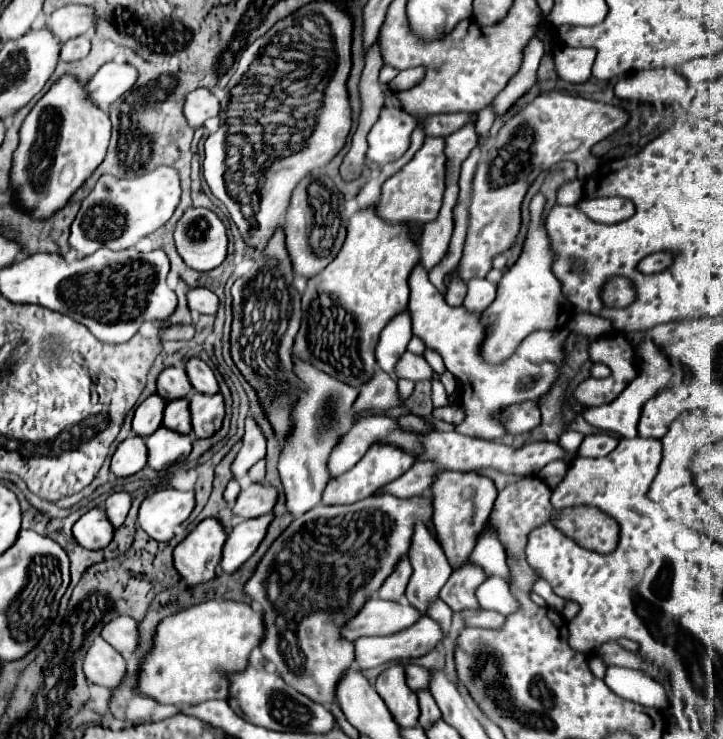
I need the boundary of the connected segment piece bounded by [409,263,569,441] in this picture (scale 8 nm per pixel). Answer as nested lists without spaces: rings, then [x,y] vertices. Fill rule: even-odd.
[[[417,263],[411,271],[409,287],[409,313],[413,319],[413,335],[421,337],[427,347],[439,351],[443,355],[445,367],[459,379],[461,405],[467,409],[467,417],[461,425],[455,427],[455,431],[487,441],[503,437],[505,429],[492,415],[507,405],[527,399],[539,399],[543,393],[549,391],[563,361],[563,343],[569,331],[535,331],[505,363],[487,365],[481,361],[481,343],[485,333],[479,323],[479,313],[467,313],[463,306],[451,307],[433,287],[433,283],[429,281],[429,271],[421,263]],[[473,333],[481,333],[481,339],[473,339]]]

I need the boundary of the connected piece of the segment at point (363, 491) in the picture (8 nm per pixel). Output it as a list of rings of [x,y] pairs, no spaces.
[[[373,443],[369,447],[369,451],[365,453],[365,459],[361,459],[361,463],[357,463],[353,469],[349,469],[345,475],[339,475],[337,479],[331,479],[329,485],[323,491],[323,503],[325,505],[343,505],[343,503],[353,503],[353,501],[361,501],[363,497],[373,495],[379,487],[383,487],[385,483],[391,483],[393,479],[399,479],[405,471],[409,471],[409,467],[417,461],[417,457],[397,445],[389,445],[389,443]]]

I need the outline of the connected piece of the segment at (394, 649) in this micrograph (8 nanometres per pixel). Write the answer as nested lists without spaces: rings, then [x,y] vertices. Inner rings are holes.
[[[421,617],[411,627],[397,631],[393,635],[355,639],[353,641],[353,645],[355,645],[355,665],[359,669],[371,669],[371,667],[379,667],[383,663],[397,663],[397,661],[405,661],[405,659],[411,659],[411,657],[421,657],[421,655],[429,653],[441,639],[443,639],[443,633],[441,633],[439,625],[431,617]]]

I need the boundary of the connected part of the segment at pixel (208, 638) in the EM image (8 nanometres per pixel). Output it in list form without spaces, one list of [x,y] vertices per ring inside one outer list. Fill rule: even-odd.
[[[211,599],[163,619],[157,627],[153,651],[143,661],[139,691],[181,709],[211,699],[229,697],[229,675],[245,671],[251,651],[265,637],[263,611],[231,599]]]

